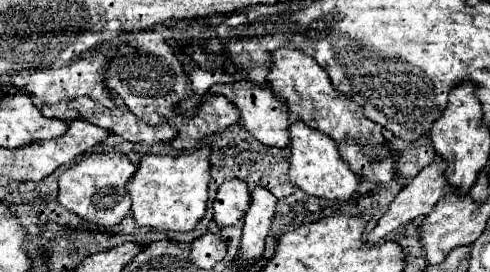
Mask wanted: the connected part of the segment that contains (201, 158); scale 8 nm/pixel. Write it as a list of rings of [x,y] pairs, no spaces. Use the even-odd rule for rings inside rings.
[[[204,145],[194,153],[170,157],[170,155],[144,155],[140,159],[140,167],[134,177],[128,181],[128,195],[132,199],[132,217],[140,227],[154,227],[164,231],[188,233],[196,227],[196,223],[204,217],[206,201],[208,201],[208,179],[210,179],[210,163],[208,163],[210,147]]]

